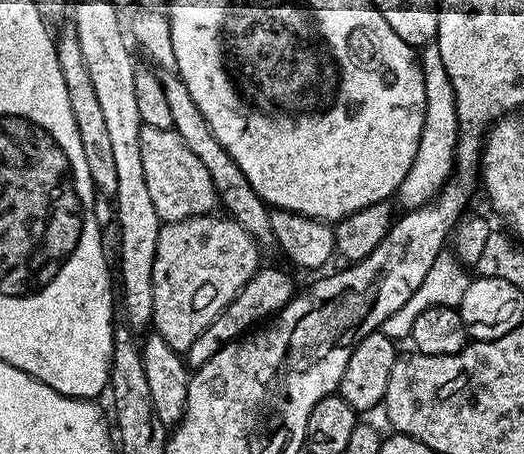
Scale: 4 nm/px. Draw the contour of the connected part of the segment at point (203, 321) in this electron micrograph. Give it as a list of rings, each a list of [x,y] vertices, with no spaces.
[[[223,213],[194,215],[176,223],[163,223],[157,237],[157,257],[153,265],[153,327],[169,345],[186,353],[189,345],[213,325],[213,321],[237,297],[239,290],[253,277],[261,266],[261,248],[236,219]]]

